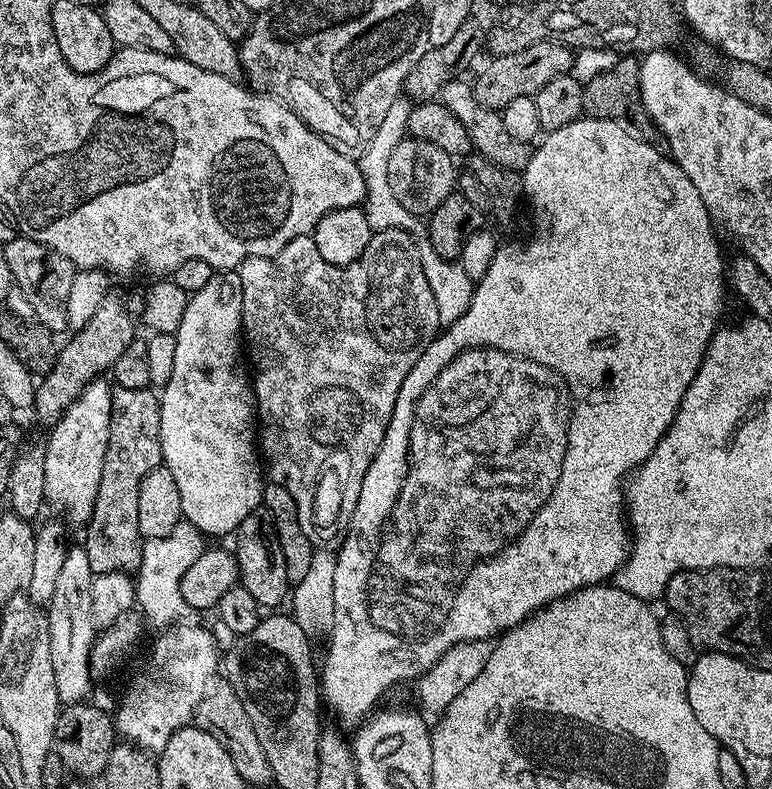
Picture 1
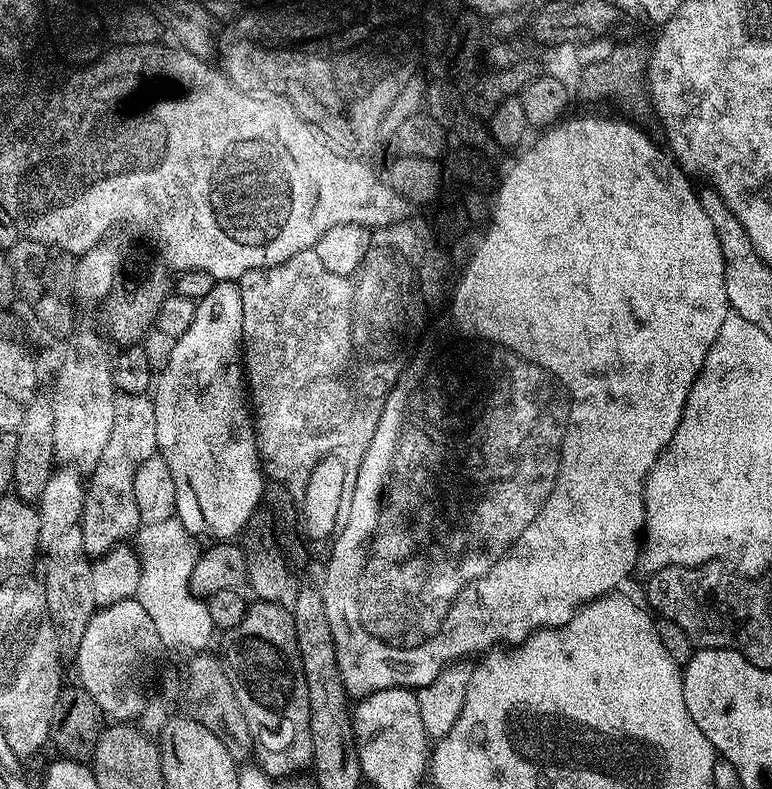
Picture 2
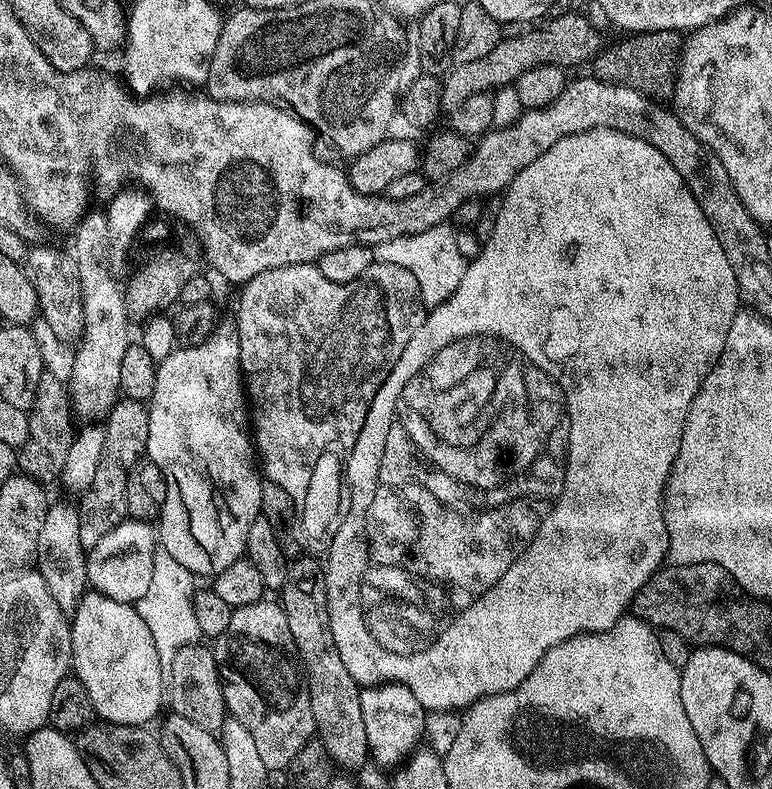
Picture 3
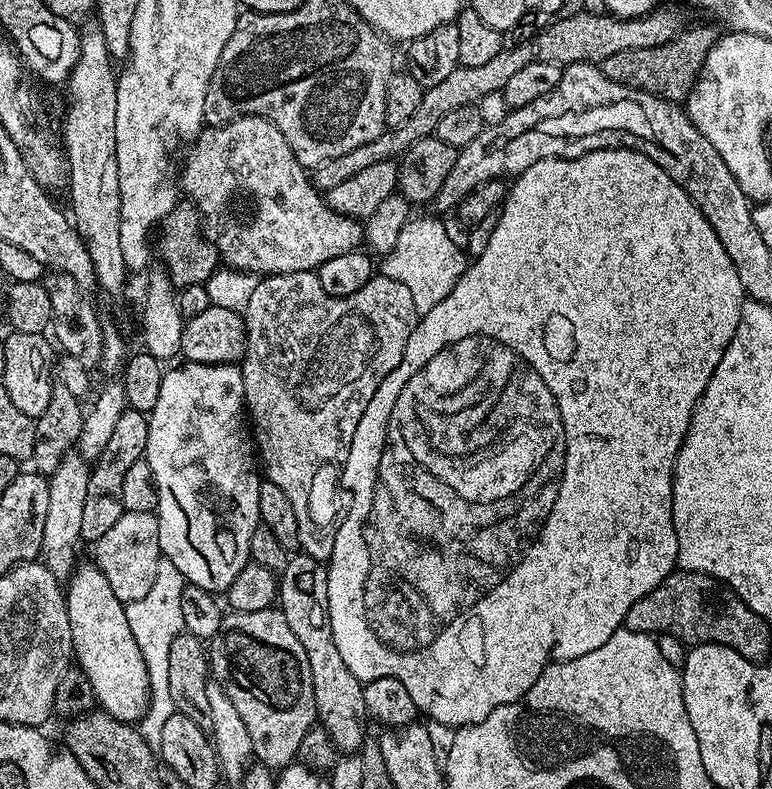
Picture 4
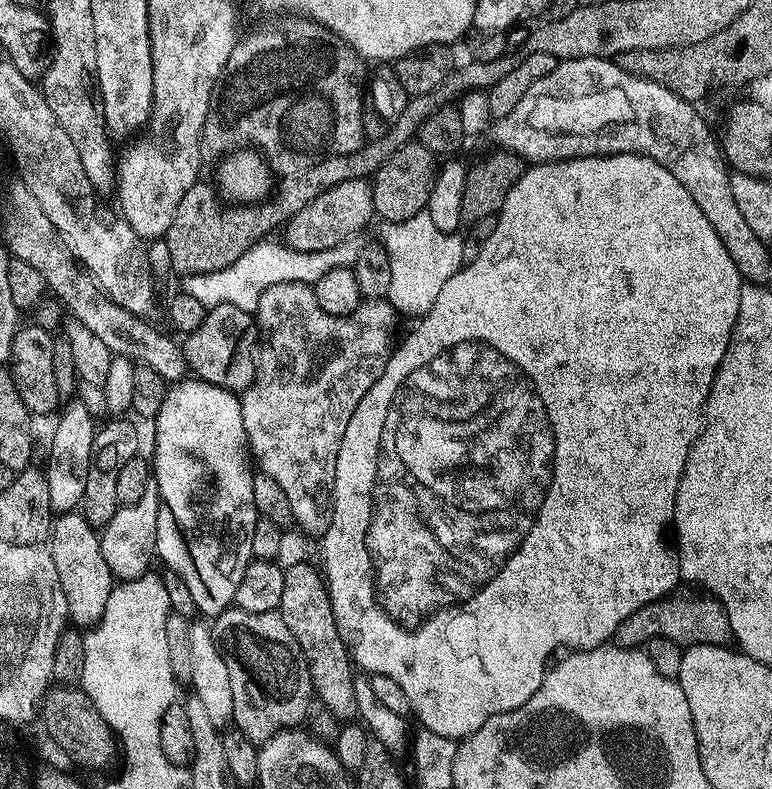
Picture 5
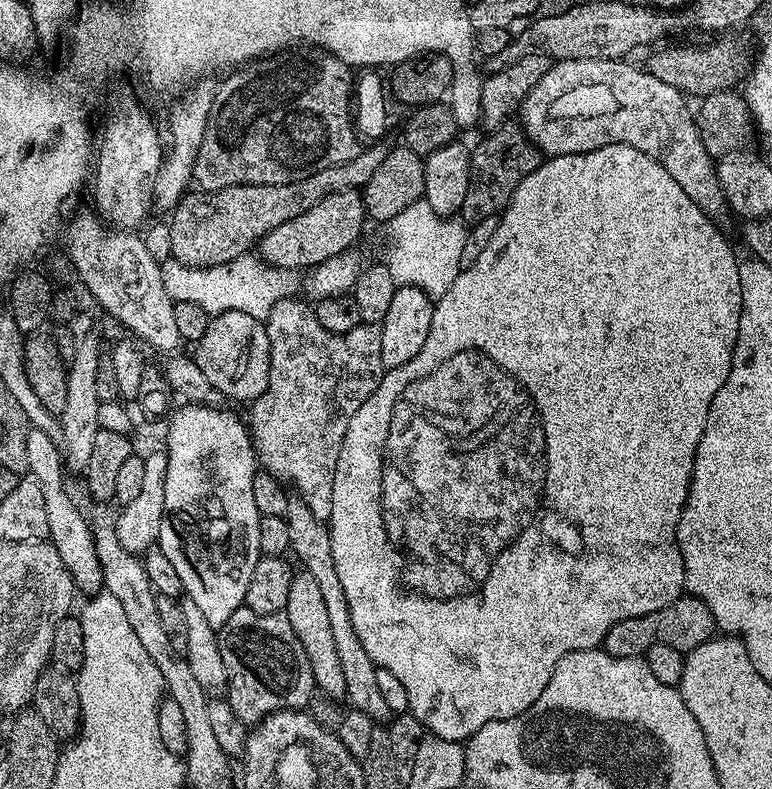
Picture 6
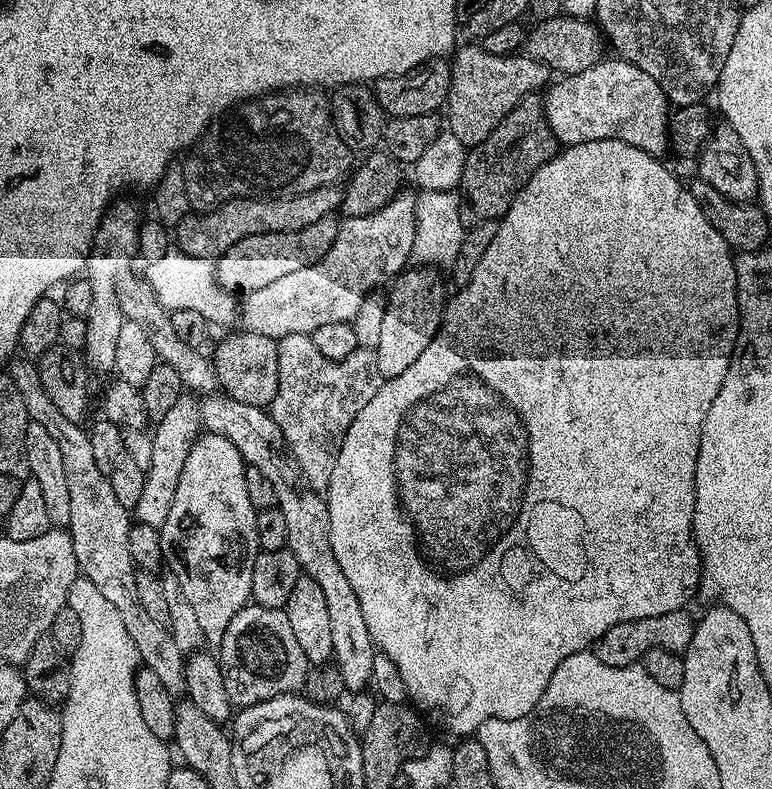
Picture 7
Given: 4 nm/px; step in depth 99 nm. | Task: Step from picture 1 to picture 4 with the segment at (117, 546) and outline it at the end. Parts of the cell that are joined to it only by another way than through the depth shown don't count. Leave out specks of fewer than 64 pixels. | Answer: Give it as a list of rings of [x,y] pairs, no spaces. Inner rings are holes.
[[[126,407],[115,423],[115,429],[111,431],[110,442],[102,450],[91,465],[86,486],[86,503],[82,509],[81,541],[95,542],[102,538],[114,527],[114,522],[122,518],[124,503],[122,502],[122,481],[126,478],[126,470],[134,466],[134,462],[142,459],[146,450],[146,438],[148,437],[148,418],[145,413]]]

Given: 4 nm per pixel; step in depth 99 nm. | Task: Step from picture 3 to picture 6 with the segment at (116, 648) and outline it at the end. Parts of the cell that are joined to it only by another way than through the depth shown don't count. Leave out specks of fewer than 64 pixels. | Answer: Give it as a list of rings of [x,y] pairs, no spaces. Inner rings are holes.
[[[37,428],[29,429],[26,440],[26,454],[28,456],[29,475],[38,479],[38,484],[45,496],[46,519],[49,520],[49,541],[58,550],[58,556],[62,559],[67,572],[72,576],[73,585],[80,591],[88,592],[87,595],[95,595],[101,591],[104,579],[102,578],[101,562],[98,560],[97,548],[94,546],[91,523],[80,512],[69,492],[66,490],[64,476],[66,477],[66,465],[63,459],[63,451],[48,435]]]

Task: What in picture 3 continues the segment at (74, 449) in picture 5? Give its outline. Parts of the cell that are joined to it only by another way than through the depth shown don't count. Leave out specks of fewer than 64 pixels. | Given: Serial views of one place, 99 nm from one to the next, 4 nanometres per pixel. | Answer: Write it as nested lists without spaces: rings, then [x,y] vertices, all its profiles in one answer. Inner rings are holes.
[[[49,503],[46,522],[42,522],[42,531],[38,533],[38,550],[34,561],[50,594],[54,594],[54,602],[58,602],[58,606],[66,614],[76,611],[80,600],[90,588],[86,549],[82,546],[82,538],[78,538],[79,521],[80,510],[75,503]]]

